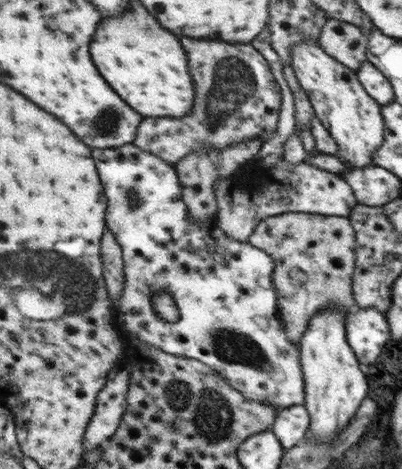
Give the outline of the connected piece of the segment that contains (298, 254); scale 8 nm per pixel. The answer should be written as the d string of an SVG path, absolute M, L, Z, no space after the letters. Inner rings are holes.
M284 213L265 218L250 236L249 243L266 251L274 261L273 287L277 290L277 302L283 320L283 330L294 344L298 344L308 329L309 322L329 306L341 306L345 310L356 308L353 295L356 238L348 217L324 216L310 213Z

